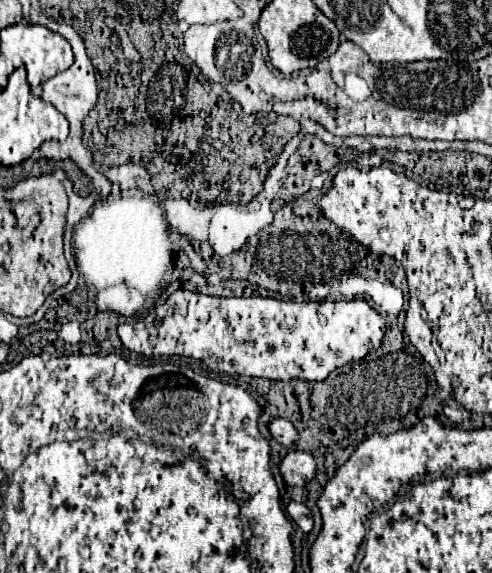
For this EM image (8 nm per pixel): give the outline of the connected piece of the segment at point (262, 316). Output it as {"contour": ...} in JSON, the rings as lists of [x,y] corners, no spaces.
{"contour":[[[177,290],[165,304],[153,308],[145,318],[137,322],[125,322],[119,326],[119,338],[125,348],[143,356],[179,354],[205,362],[209,368],[225,372],[229,376],[259,376],[267,380],[325,380],[333,370],[361,360],[369,352],[381,346],[385,336],[383,316],[365,300],[343,302],[293,302],[277,298],[213,298],[197,292]]]}

